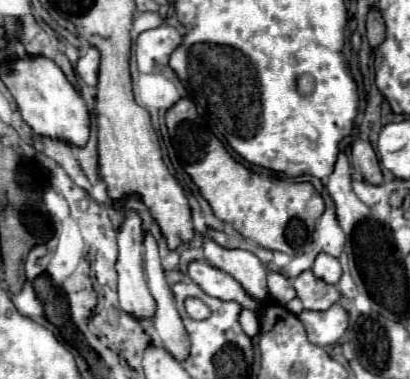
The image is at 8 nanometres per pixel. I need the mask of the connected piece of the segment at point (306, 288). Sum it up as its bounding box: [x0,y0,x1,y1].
[292,270,342,312]

